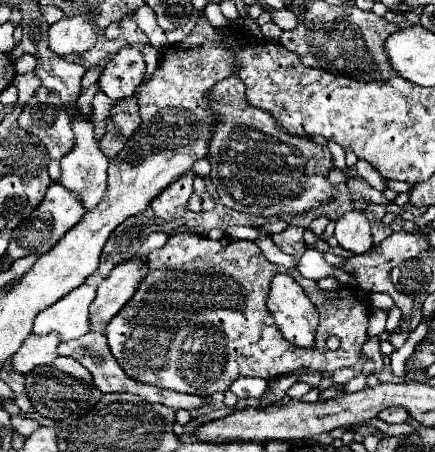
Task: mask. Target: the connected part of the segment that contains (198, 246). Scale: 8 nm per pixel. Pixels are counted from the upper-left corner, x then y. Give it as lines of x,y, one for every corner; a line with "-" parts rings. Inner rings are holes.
173,233
169,235
165,247
149,255
143,281
139,283
131,301
107,325
105,333
111,353
129,377
155,387
205,397
227,391
231,383
239,377
273,379
301,367
311,367
321,373
335,373
337,369
353,367
359,361
363,343
367,341
369,315
369,303
359,295
359,289
341,287
337,291
323,291
319,289
317,281
305,279
295,267
287,269
269,263
255,241
241,239
231,241
223,247
219,241
211,241
209,237
203,237
199,233
-
277,273
291,275
305,289
305,293
319,311
321,321
315,333
315,345
309,351
293,351
281,331
273,329
271,313
267,309
267,297
271,279
-
329,335
337,335
341,339
341,347
337,351
329,351
325,347

